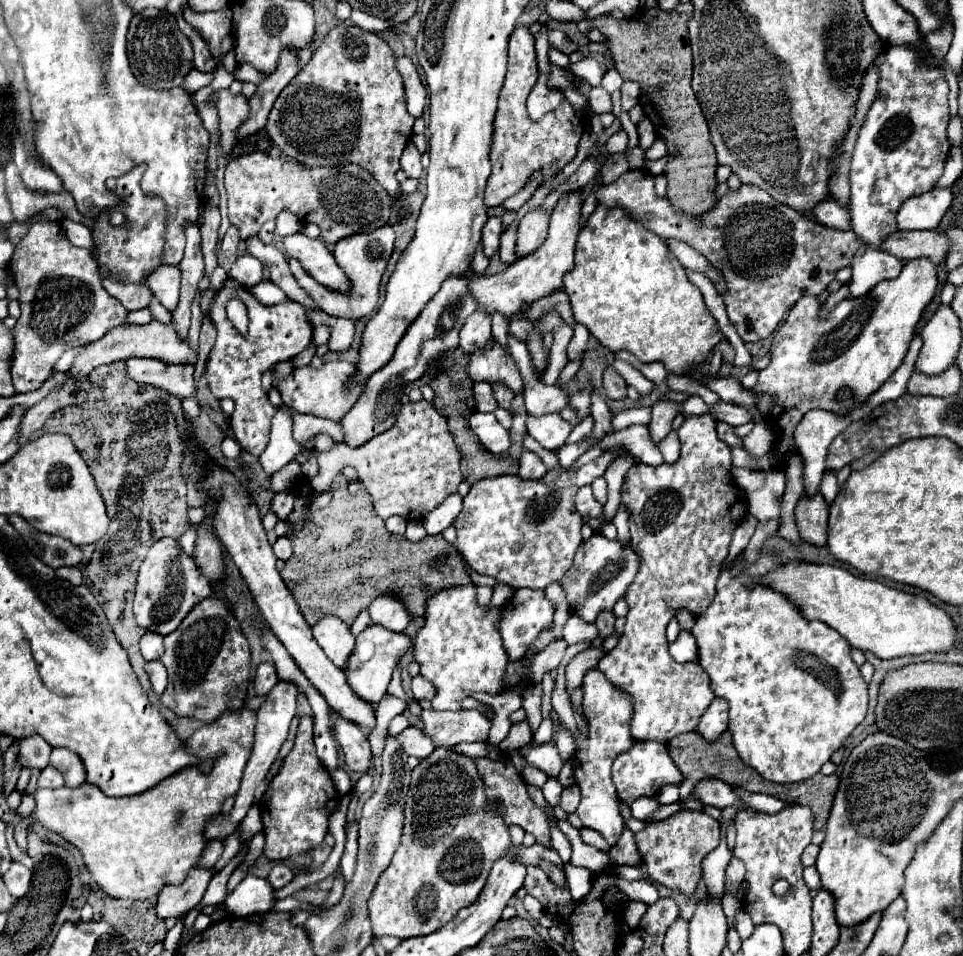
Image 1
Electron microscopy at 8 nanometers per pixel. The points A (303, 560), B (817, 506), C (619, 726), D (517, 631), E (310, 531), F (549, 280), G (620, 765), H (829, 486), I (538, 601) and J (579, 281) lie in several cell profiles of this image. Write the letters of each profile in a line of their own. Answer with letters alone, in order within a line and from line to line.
A E
B
C
D I
F
G
H
J

